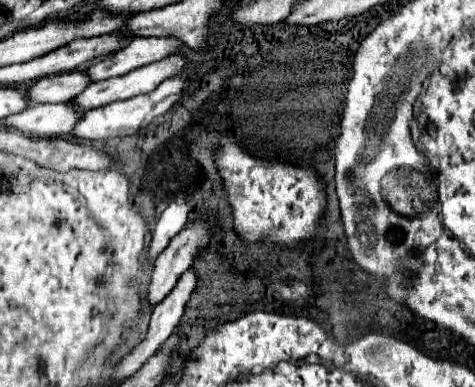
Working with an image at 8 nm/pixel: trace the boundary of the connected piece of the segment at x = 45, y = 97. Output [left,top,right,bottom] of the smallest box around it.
[28,69,92,103]

